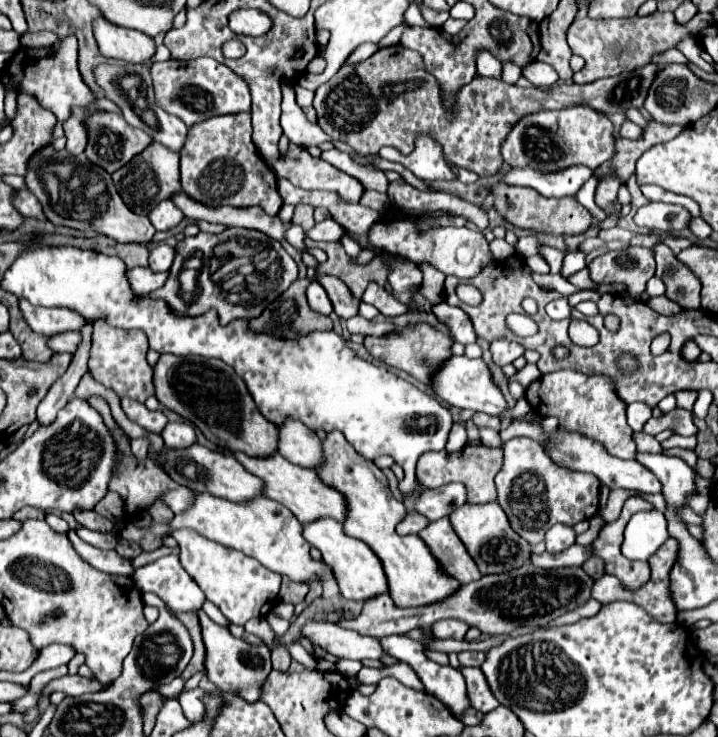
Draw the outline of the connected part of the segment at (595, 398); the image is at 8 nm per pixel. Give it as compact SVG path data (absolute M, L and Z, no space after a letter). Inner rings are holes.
M554 371L542 375L526 389L526 399L542 417L558 417L560 427L576 429L588 433L588 437L596 437L612 455L634 459L636 443L632 441L632 429L626 423L626 403L616 397L614 381L604 375L584 375L580 371Z

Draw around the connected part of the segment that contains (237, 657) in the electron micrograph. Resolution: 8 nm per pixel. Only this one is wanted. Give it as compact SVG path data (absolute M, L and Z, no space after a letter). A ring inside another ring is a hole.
M198 609L196 615L200 621L200 629L202 629L202 641L206 647L204 669L206 669L208 679L222 691L234 691L244 701L256 701L260 695L264 679L272 671L270 649L266 645L256 647L256 645L246 643L244 639L232 637L226 627L216 625L212 619L208 619L208 615L202 609Z

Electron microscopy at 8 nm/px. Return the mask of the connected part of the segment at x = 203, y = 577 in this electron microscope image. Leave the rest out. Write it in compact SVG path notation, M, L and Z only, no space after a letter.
M174 529L172 537L180 547L180 565L198 583L206 599L210 599L236 625L244 625L252 617L264 617L278 601L280 575L268 571L256 559L246 557L236 549L228 549L206 539L194 529Z

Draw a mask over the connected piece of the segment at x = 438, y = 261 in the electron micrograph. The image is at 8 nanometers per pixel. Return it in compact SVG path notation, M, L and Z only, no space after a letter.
M380 221L370 229L368 239L376 247L404 255L418 265L428 263L444 275L454 275L458 279L472 279L480 275L486 265L496 263L488 249L486 237L480 231L470 231L468 227L434 227L428 231L418 231L418 225L412 221Z

